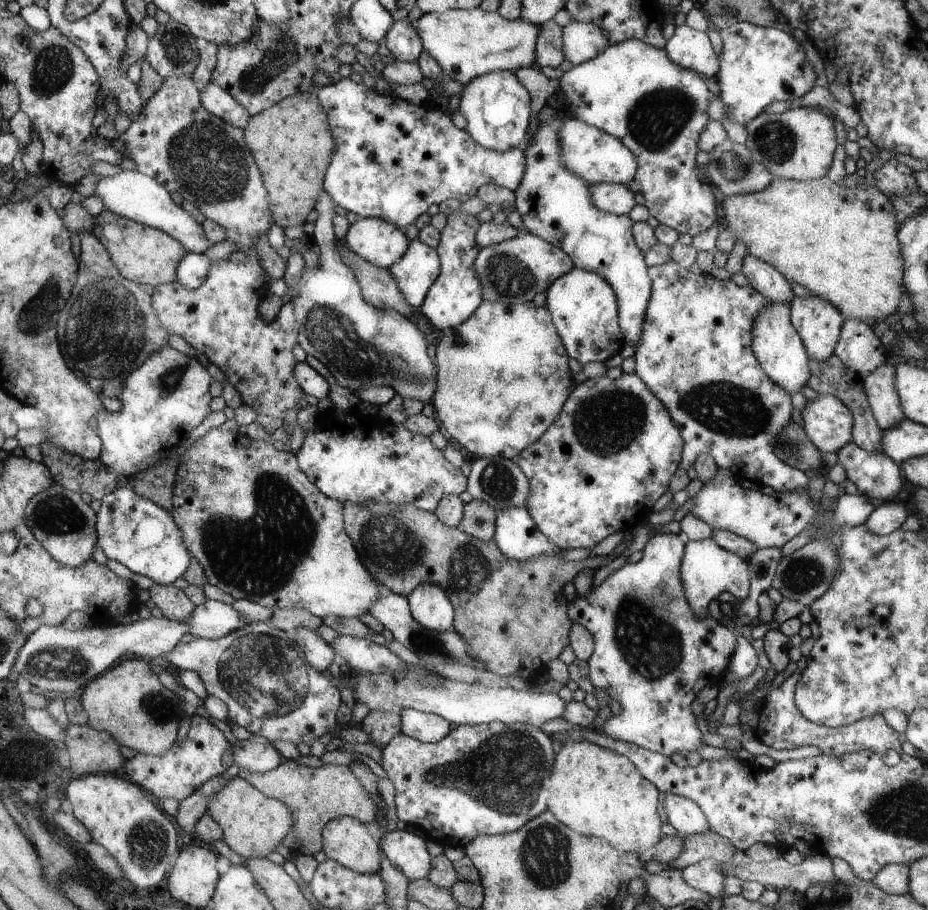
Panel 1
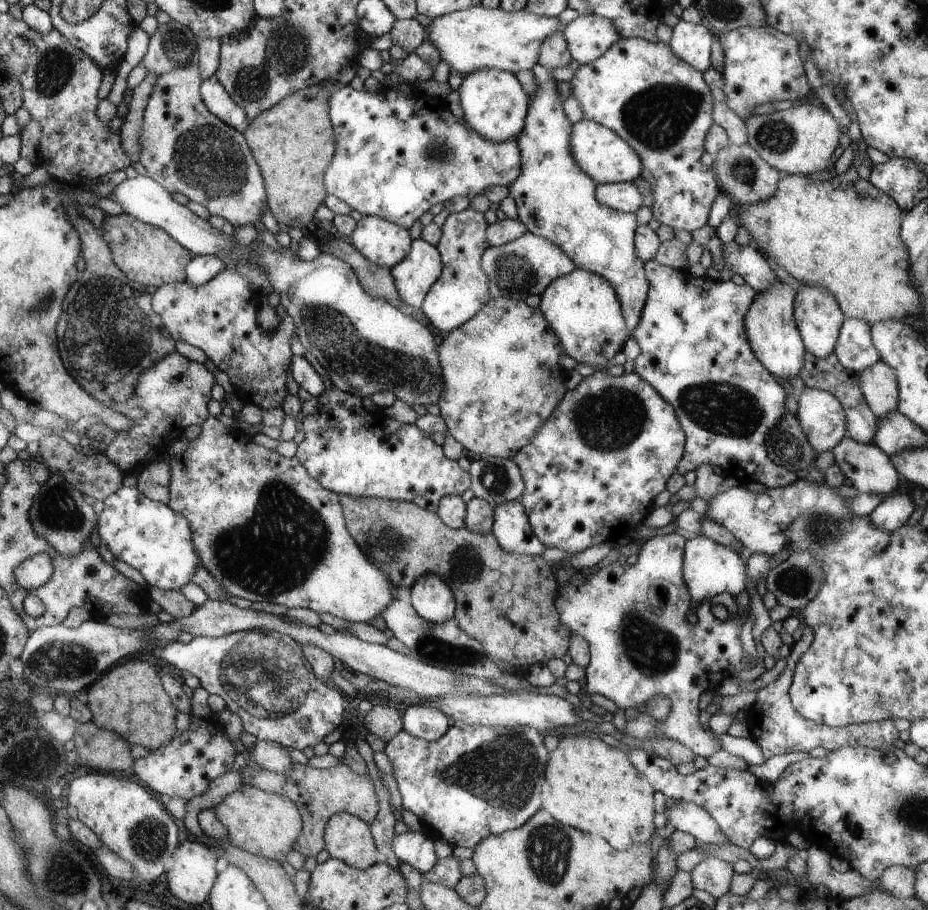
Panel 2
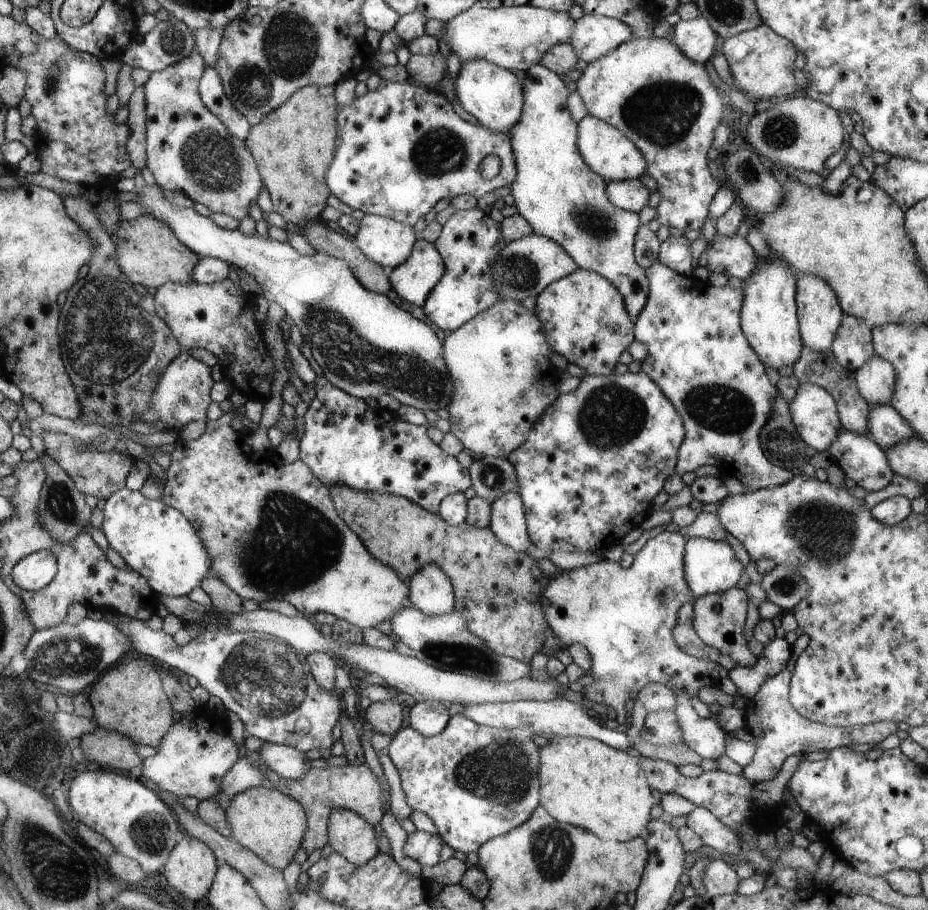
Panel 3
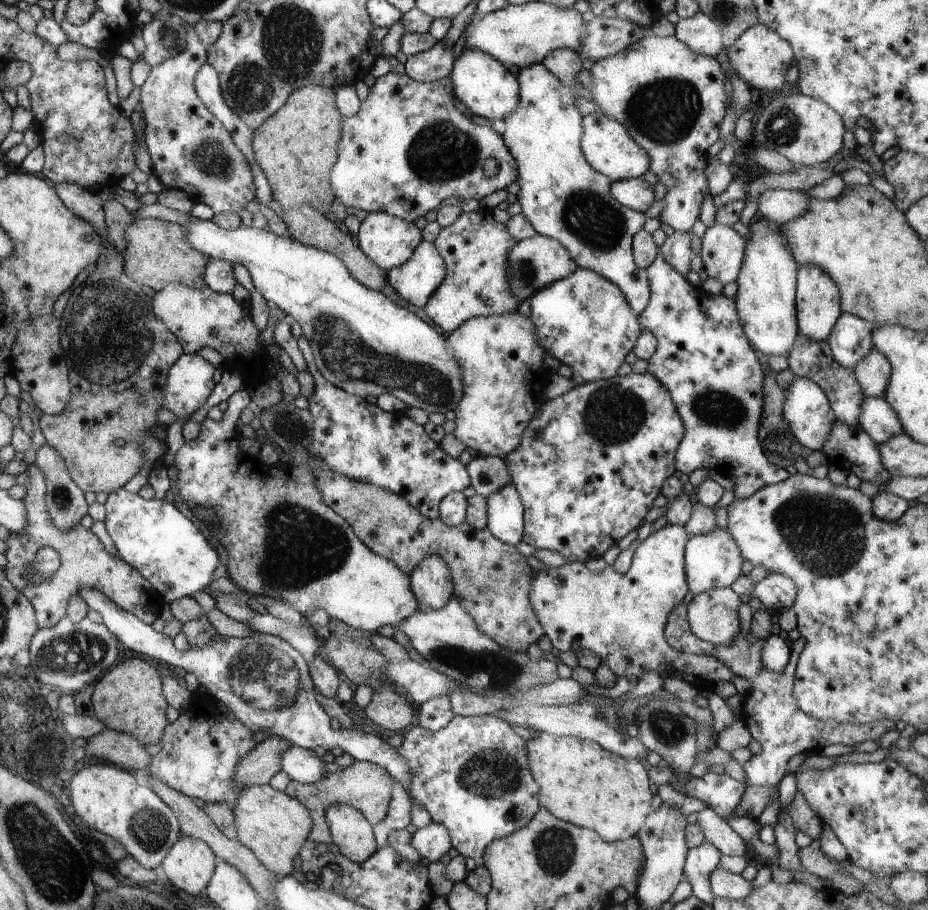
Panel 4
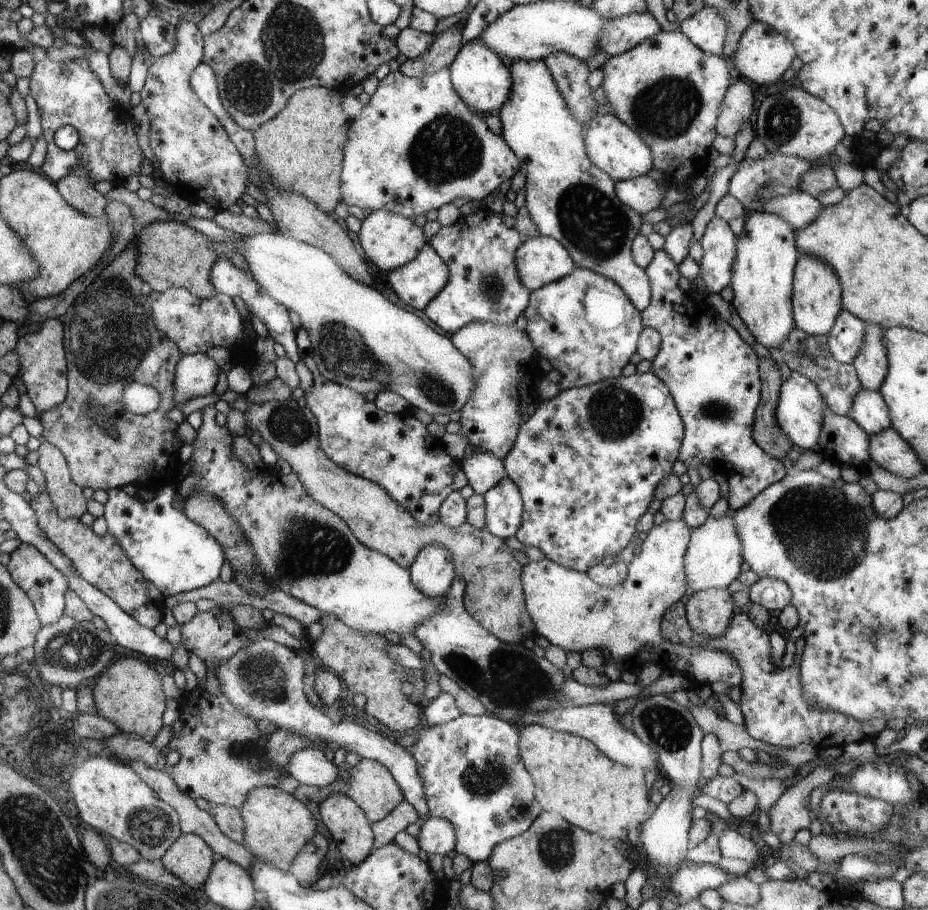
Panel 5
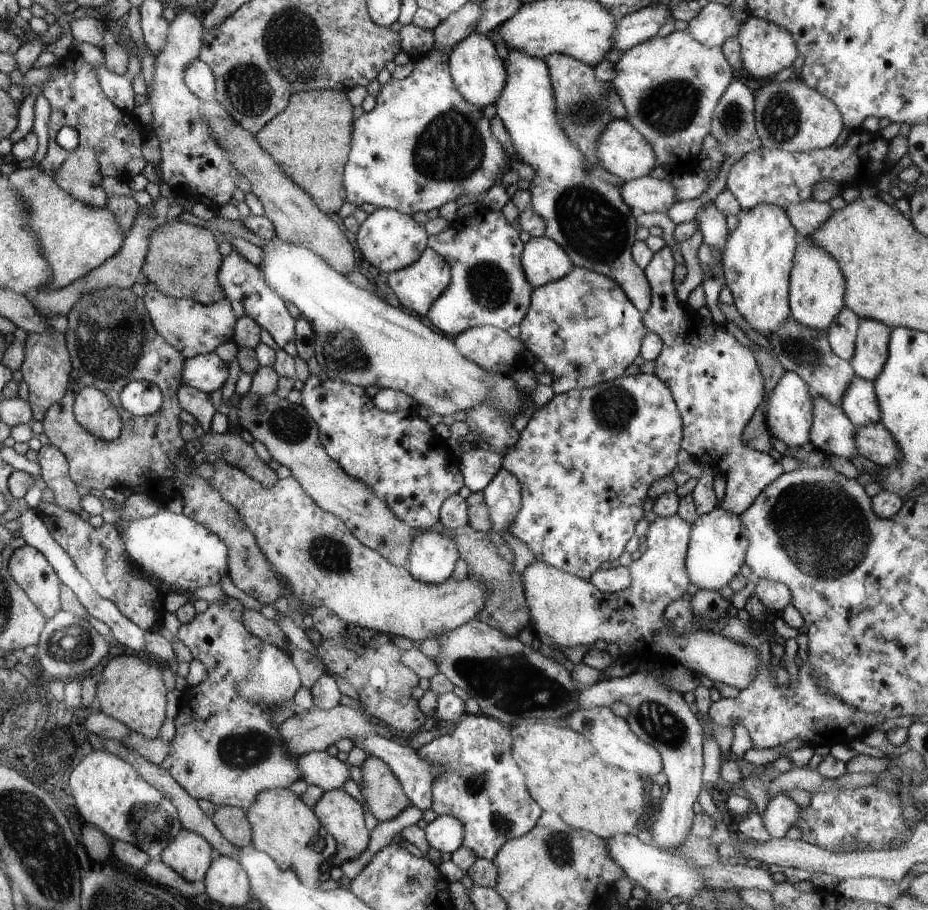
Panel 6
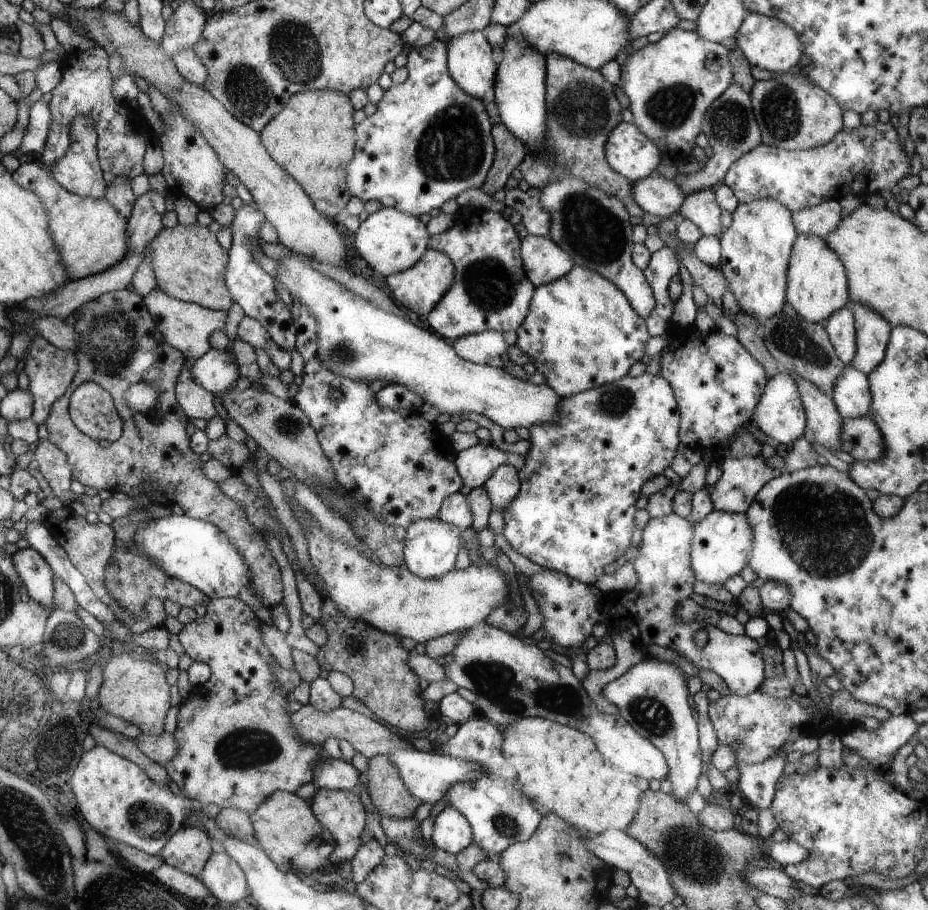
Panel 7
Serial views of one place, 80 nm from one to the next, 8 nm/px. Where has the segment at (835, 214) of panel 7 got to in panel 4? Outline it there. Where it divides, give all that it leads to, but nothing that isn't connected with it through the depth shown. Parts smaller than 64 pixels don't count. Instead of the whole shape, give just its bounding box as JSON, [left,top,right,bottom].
[758,189,810,225]

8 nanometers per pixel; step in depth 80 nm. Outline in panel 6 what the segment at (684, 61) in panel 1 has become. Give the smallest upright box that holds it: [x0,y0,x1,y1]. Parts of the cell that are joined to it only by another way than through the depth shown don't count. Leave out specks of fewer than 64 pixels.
[685,2,740,48]

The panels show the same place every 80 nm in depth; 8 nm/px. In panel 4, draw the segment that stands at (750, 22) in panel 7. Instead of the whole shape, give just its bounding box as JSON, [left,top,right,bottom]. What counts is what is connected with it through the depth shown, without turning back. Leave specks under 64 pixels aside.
[728,23,793,92]

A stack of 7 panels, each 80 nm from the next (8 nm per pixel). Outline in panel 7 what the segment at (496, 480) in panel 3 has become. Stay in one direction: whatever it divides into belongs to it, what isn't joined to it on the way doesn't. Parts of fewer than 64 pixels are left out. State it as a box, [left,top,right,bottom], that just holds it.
[457,442,522,490]

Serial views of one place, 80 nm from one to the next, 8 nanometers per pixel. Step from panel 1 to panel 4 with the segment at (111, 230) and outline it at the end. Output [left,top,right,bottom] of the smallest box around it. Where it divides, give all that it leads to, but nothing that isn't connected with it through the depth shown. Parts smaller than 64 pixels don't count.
[126,218,210,292]

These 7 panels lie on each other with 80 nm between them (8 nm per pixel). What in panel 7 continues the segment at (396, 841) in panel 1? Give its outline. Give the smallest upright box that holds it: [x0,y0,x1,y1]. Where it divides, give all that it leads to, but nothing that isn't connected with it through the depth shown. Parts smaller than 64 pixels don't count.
[431,806,472,855]

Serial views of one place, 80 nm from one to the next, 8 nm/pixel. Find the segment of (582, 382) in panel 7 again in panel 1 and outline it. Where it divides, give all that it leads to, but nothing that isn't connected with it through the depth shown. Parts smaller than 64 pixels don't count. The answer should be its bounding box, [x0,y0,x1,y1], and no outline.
[545,267,624,365]

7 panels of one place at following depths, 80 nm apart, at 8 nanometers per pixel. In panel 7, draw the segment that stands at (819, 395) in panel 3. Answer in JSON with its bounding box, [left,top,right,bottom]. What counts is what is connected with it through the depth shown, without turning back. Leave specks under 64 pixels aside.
[752,373,806,448]

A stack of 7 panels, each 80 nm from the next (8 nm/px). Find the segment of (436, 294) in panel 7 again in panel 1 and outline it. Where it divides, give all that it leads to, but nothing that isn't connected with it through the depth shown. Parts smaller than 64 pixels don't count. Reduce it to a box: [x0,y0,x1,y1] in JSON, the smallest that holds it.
[389,240,441,308]

